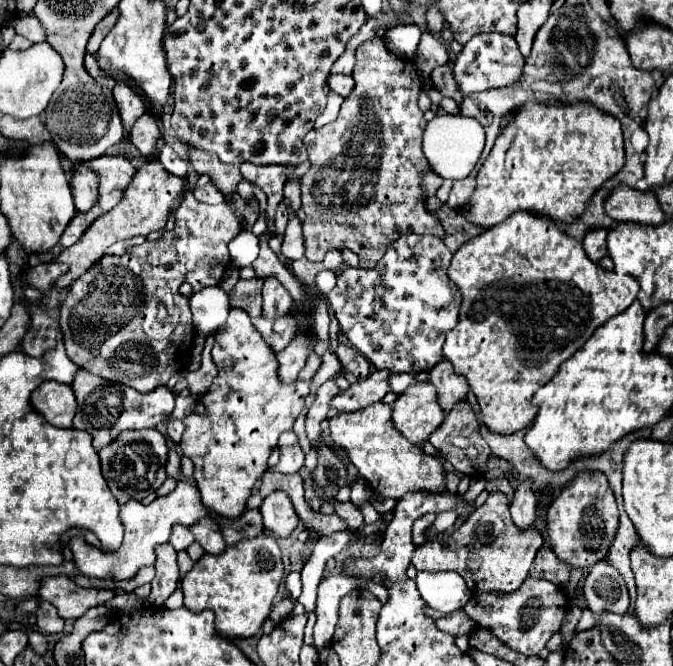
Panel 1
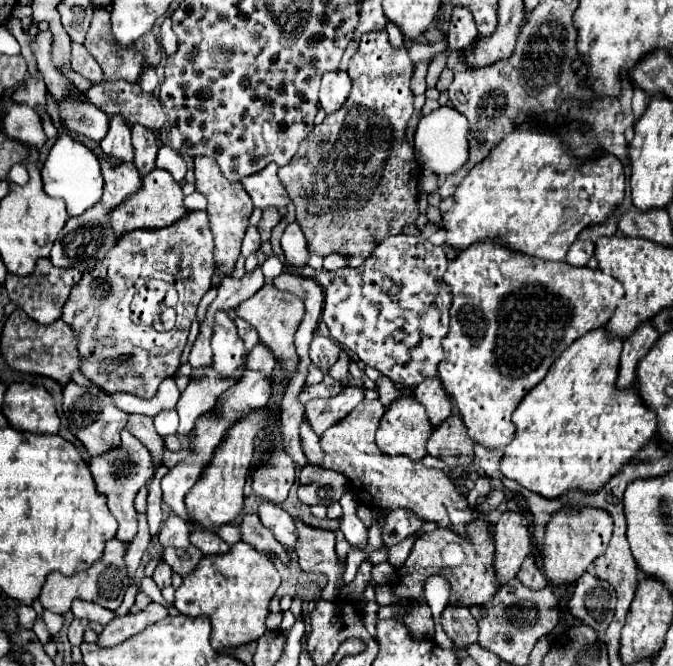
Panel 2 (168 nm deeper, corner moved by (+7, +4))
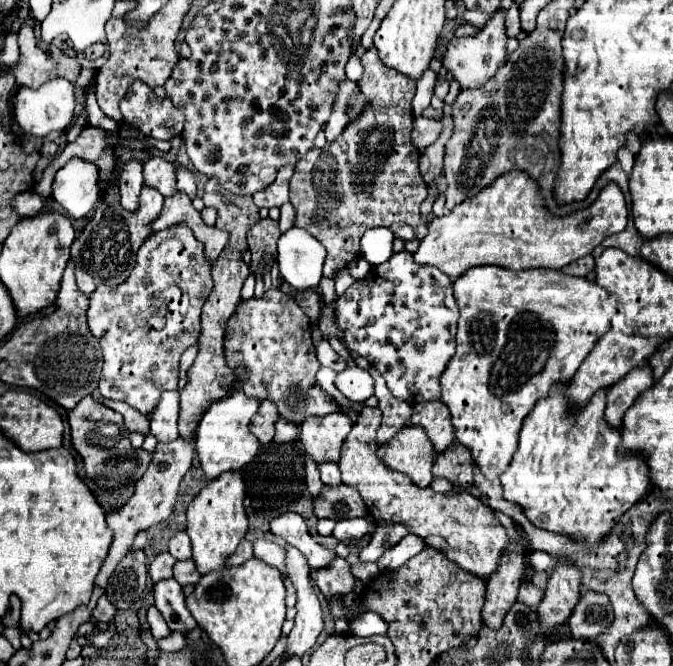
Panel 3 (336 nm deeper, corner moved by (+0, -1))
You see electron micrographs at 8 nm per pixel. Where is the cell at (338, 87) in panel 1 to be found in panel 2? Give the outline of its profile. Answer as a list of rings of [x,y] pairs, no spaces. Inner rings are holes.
[[[330,71],[322,75],[320,85],[320,107],[326,113],[332,113],[344,105],[350,93],[350,77],[346,71]]]

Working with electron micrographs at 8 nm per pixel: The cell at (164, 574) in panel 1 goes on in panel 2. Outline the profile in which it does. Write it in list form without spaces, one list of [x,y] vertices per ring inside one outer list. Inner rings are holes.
[[[160,561],[158,567],[156,567],[156,571],[154,571],[154,575],[152,575],[152,579],[154,579],[154,583],[162,589],[162,587],[170,585],[170,575],[172,575],[170,565],[168,565],[166,561]]]

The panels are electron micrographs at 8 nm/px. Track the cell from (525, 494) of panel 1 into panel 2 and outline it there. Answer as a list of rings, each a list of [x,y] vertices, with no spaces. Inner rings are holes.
[[[506,511],[502,513],[500,521],[494,525],[494,539],[496,539],[496,561],[494,567],[502,583],[516,577],[522,561],[532,551],[532,537],[528,527],[524,525],[522,513]]]

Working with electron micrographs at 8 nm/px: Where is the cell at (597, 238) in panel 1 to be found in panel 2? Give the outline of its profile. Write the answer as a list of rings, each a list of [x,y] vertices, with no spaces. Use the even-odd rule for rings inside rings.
[[[576,239],[574,243],[572,243],[572,247],[568,249],[568,255],[566,255],[566,261],[568,263],[572,263],[572,265],[586,265],[588,263],[588,259],[594,255],[594,243],[590,241],[590,239],[586,239],[586,241],[582,241],[582,239]]]

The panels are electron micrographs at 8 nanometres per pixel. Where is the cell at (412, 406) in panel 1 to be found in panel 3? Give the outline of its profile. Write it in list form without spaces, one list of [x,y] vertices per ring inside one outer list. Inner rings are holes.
[[[403,428],[395,440],[379,446],[377,456],[389,470],[407,474],[419,488],[429,486],[433,480],[431,466],[435,460],[435,450],[431,448],[431,442],[421,428]]]

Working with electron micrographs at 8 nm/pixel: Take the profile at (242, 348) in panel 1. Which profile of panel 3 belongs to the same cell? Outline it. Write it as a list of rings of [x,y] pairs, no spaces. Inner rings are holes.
[[[225,472],[223,476],[209,482],[199,496],[187,508],[187,528],[185,532],[191,538],[193,562],[201,576],[209,572],[221,572],[227,564],[227,558],[237,550],[239,542],[247,534],[247,516],[243,508],[245,482],[241,472]]]

